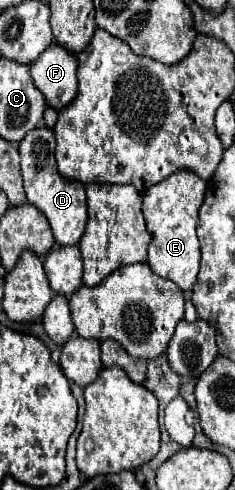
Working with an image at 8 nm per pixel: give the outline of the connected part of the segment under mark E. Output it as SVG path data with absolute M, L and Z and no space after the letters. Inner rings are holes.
M192 170L172 172L162 184L152 186L144 192L144 218L146 226L152 234L152 242L148 248L148 264L162 278L172 280L182 290L192 290L196 282L196 274L200 268L200 246L196 238L198 210L204 202L206 182L194 174Z

